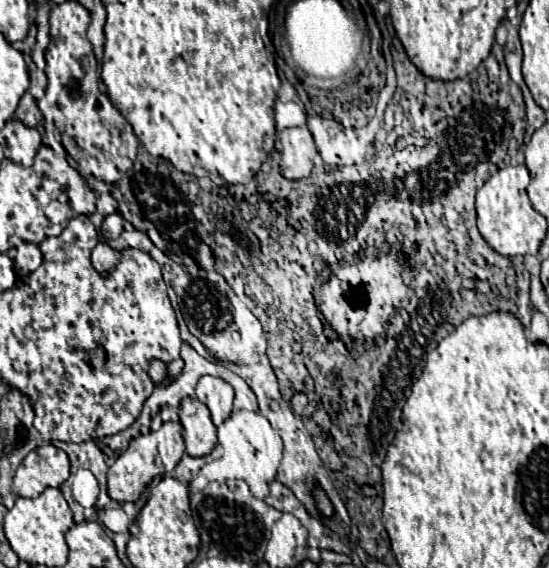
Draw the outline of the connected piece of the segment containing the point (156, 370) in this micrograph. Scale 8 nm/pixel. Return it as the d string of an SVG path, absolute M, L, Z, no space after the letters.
M152 361L150 363L150 377L152 377L152 381L154 381L154 385L158 385L158 383L162 383L164 379L166 379L166 363L164 361Z

